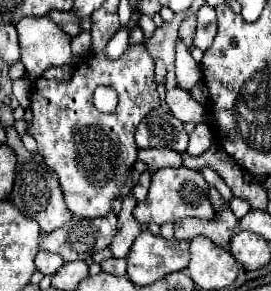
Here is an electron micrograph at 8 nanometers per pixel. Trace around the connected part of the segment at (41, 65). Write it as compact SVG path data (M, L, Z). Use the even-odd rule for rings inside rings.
M24 18L16 24L22 64L32 76L40 76L50 66L64 66L72 60L70 36L62 32L52 20Z

